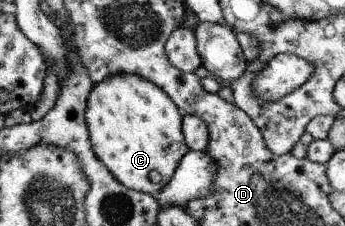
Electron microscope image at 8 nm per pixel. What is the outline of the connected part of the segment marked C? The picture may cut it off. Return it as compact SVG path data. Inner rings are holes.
M114 75L102 83L93 83L85 119L88 121L92 149L118 180L136 191L155 195L164 190L188 151L185 135L182 135L184 122L173 98L164 88L140 75Z

